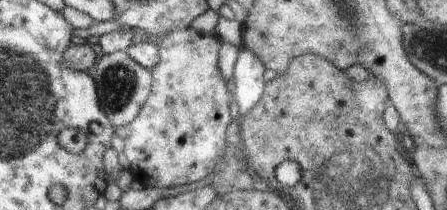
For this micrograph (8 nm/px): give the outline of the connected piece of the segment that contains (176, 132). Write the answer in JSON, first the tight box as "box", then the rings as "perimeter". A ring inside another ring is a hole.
{"box":[124,26,232,189],"perimeter":[[[191,26],[174,29],[162,37],[157,46],[159,62],[151,69],[152,87],[139,114],[128,124],[130,130],[124,139],[124,154],[130,160],[132,176],[144,186],[171,189],[188,184],[192,187],[205,183],[212,164],[224,151],[225,129],[232,121],[229,111],[231,96],[217,66],[221,45],[213,33],[201,34]]]}

